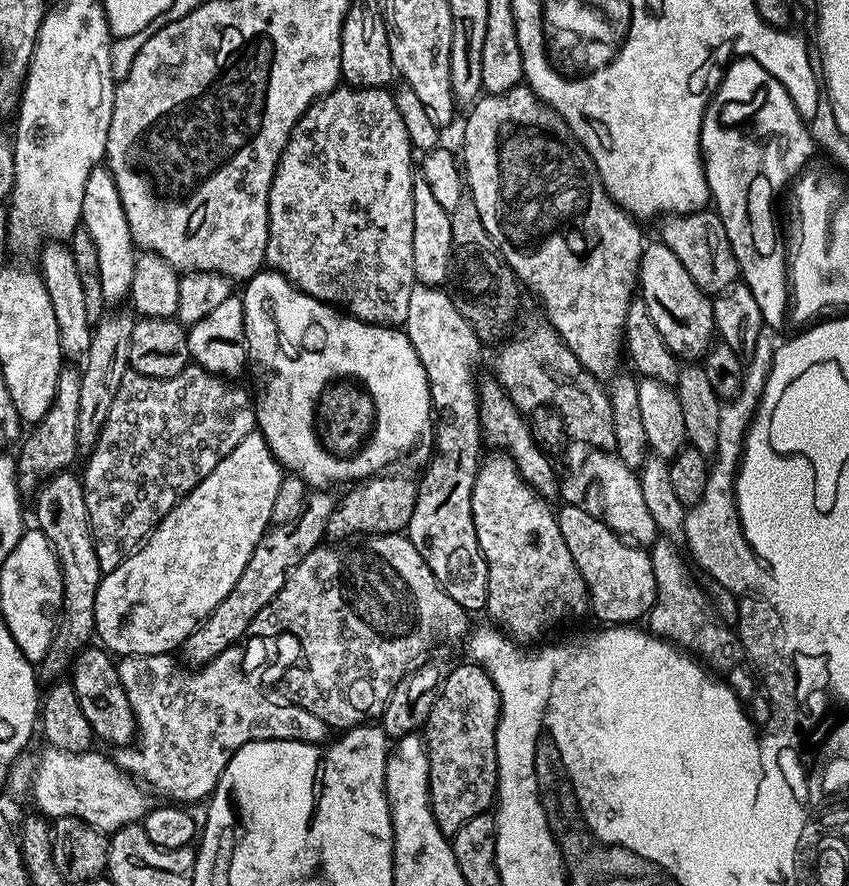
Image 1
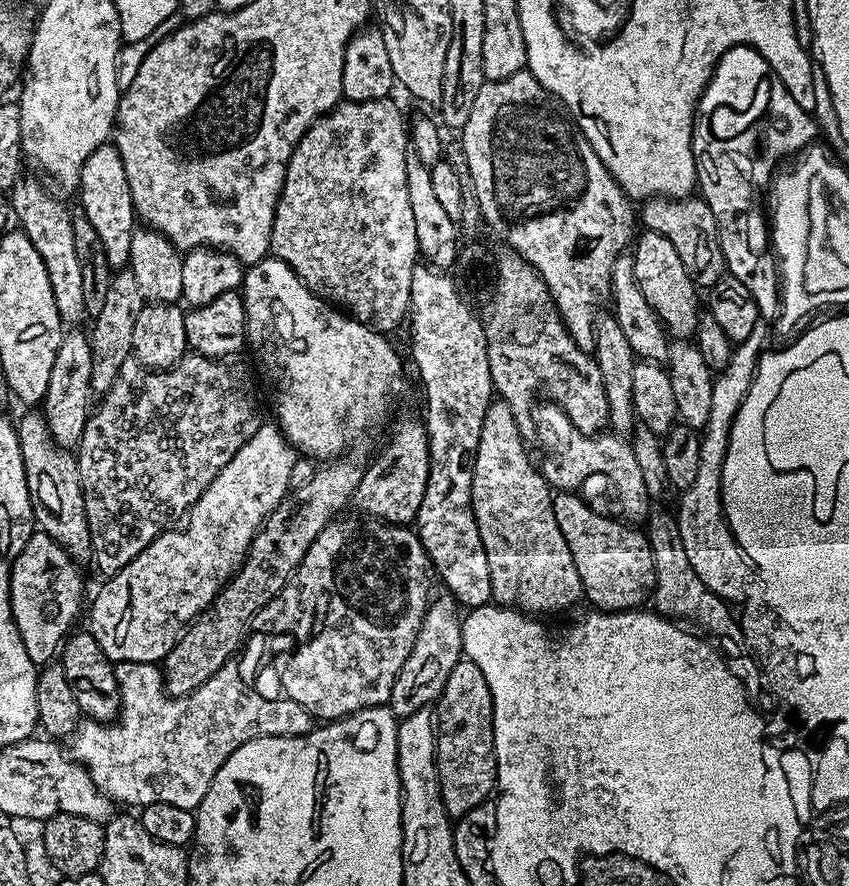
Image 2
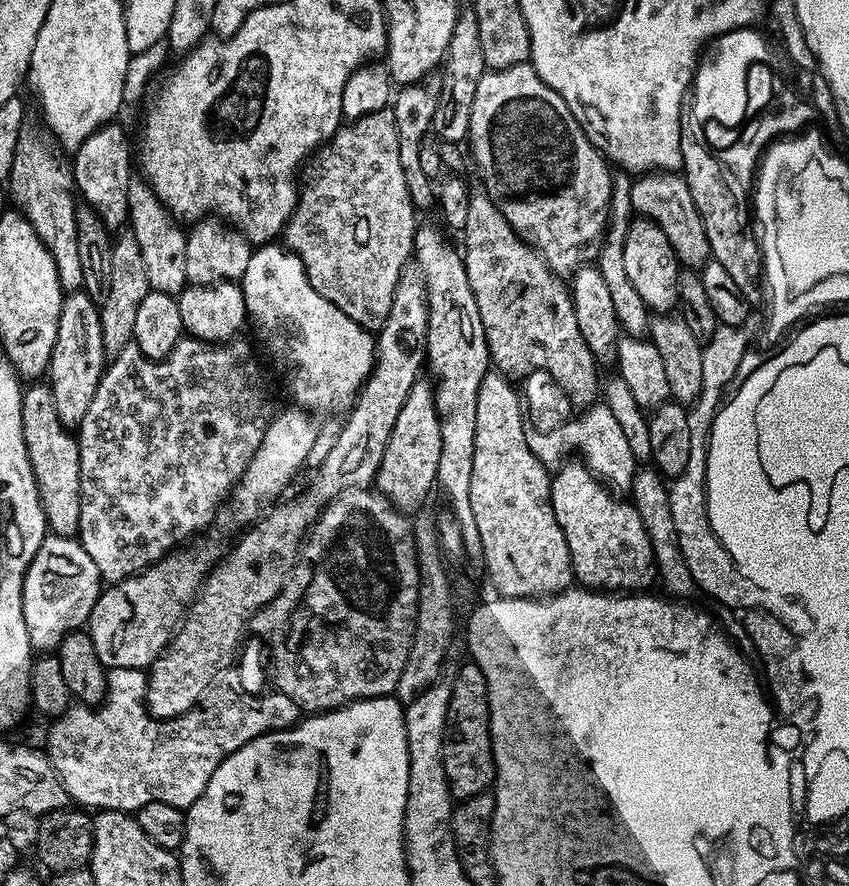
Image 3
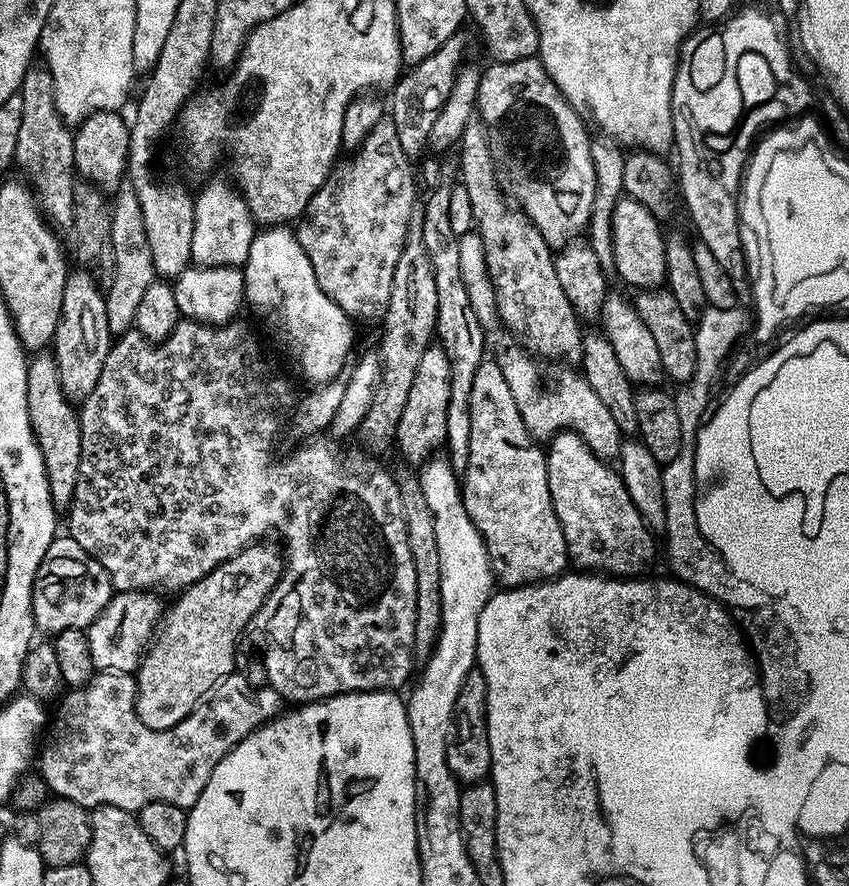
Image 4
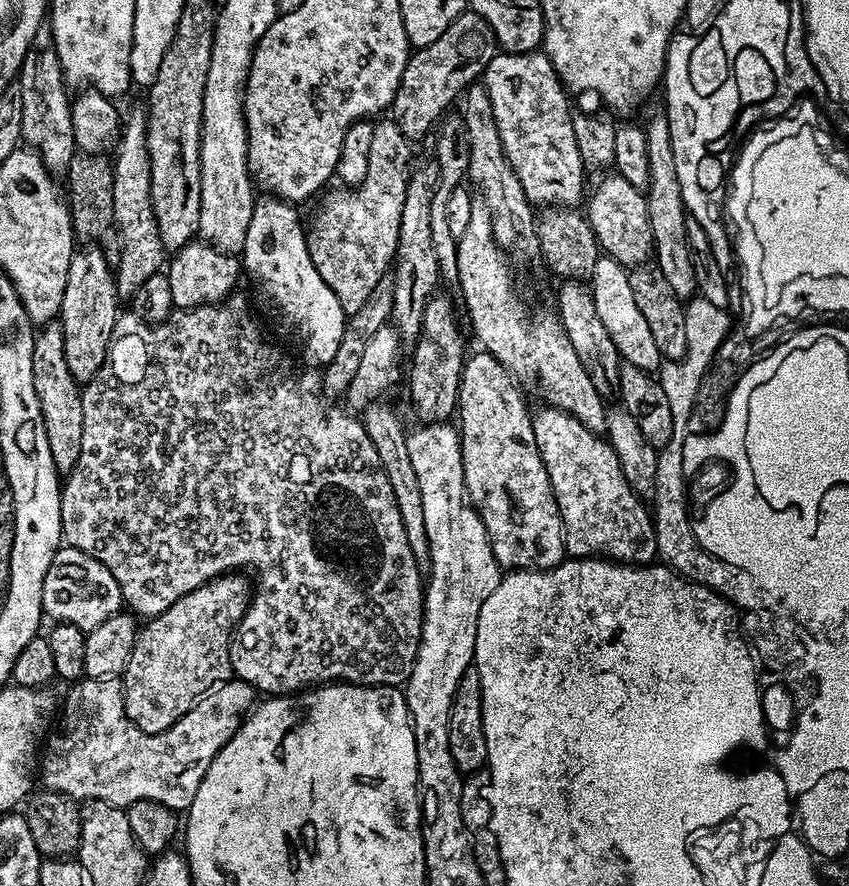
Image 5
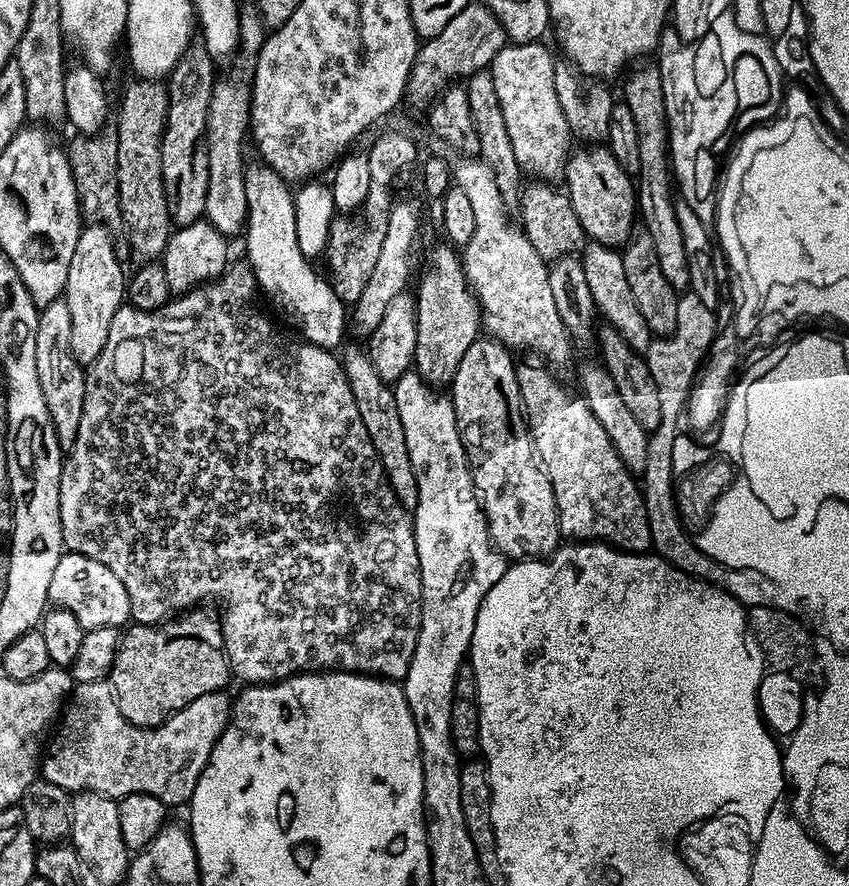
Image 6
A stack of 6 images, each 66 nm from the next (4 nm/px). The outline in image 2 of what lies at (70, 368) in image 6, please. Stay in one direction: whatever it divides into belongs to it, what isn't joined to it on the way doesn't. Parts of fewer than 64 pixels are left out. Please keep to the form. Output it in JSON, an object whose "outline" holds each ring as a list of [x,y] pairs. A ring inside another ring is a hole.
{"outline":[[[28,410],[16,424],[16,437],[26,474],[26,486],[32,503],[32,519],[39,531],[45,532],[77,564],[92,560],[92,539],[86,518],[84,491],[80,481],[80,461],[69,449],[56,444],[46,426],[43,411]]]}

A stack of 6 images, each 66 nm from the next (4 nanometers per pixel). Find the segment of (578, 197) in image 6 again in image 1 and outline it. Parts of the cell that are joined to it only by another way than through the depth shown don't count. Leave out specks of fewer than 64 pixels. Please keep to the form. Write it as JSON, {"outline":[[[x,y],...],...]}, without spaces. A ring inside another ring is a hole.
{"outline":[[[663,242],[649,243],[640,259],[638,292],[646,302],[650,318],[662,334],[662,339],[673,354],[684,362],[703,358],[714,343],[717,328],[709,293],[702,291],[686,274],[686,266],[678,262],[678,254]]]}

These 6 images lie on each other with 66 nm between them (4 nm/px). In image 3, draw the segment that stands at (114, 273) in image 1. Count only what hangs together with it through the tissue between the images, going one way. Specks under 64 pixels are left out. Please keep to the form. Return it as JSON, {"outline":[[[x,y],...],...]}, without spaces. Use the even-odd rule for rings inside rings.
{"outline":[[[109,122],[94,130],[94,134],[76,149],[71,161],[72,178],[82,200],[84,195],[83,203],[102,218],[109,230],[123,229],[129,223],[128,187],[134,179],[134,148],[128,145],[128,136],[118,125]]]}

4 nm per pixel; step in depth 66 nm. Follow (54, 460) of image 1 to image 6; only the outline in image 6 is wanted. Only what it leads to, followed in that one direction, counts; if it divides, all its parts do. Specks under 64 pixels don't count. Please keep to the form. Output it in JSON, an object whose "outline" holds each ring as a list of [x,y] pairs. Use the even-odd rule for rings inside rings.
{"outline":[[[92,222],[81,227],[62,297],[66,306],[70,306],[70,350],[79,364],[91,366],[102,354],[110,322],[114,322],[114,314],[125,303],[126,271],[120,264],[123,263],[112,245],[112,233],[103,224]]]}

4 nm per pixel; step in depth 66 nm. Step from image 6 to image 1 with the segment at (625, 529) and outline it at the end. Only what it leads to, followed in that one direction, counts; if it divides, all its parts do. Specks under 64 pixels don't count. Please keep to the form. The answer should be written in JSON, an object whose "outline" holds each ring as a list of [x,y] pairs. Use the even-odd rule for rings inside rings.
{"outline":[[[579,503],[563,505],[556,512],[556,521],[562,530],[562,542],[574,558],[574,566],[582,574],[588,587],[591,615],[604,620],[608,626],[632,626],[643,621],[654,606],[656,583],[652,557],[639,547],[620,536],[594,511],[587,512]]]}

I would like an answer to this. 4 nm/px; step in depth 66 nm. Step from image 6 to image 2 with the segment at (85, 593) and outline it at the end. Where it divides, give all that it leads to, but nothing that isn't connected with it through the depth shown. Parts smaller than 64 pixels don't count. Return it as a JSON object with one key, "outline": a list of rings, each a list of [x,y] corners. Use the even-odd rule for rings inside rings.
{"outline":[[[39,530],[33,531],[22,554],[11,561],[11,566],[12,617],[22,638],[22,646],[26,646],[26,654],[30,654],[37,666],[43,666],[57,655],[62,641],[73,627],[71,624],[80,612],[80,603],[84,600],[84,580],[80,577],[82,568],[68,557],[58,542]]]}

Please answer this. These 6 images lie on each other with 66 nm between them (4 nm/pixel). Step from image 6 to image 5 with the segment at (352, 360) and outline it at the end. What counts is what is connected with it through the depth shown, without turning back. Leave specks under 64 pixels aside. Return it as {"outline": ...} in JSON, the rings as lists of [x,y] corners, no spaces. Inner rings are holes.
{"outline":[[[378,399],[366,405],[362,411],[364,429],[366,434],[370,434],[370,442],[374,442],[374,450],[378,450],[378,462],[382,462],[382,470],[386,470],[390,490],[394,490],[394,502],[398,502],[398,514],[402,514],[406,542],[410,542],[416,564],[424,570],[430,565],[430,542],[426,534],[426,514],[422,514],[422,490],[418,486],[418,474],[414,474],[414,465],[410,463],[406,427],[400,421],[399,414],[384,403],[383,399]]]}

